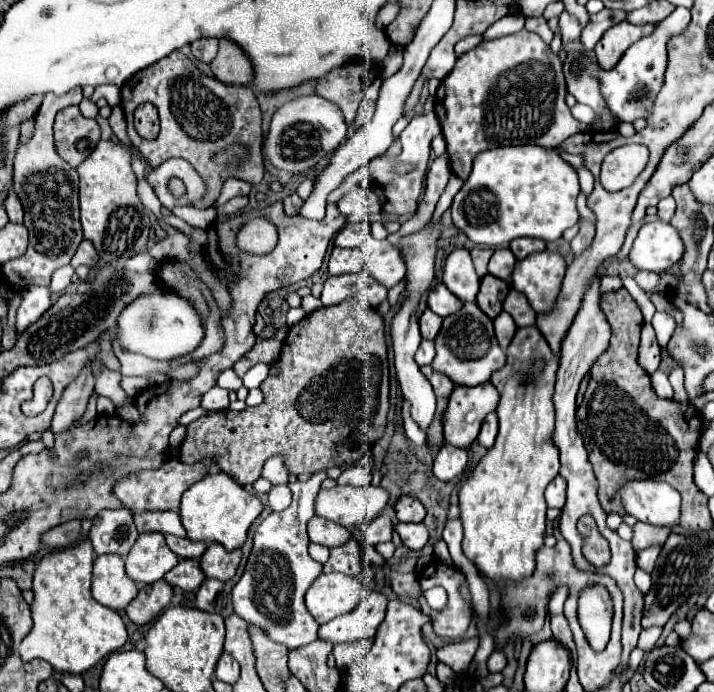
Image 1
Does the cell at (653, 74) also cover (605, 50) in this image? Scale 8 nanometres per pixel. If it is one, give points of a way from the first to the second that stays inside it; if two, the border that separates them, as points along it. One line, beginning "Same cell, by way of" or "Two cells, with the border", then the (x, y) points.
Two cells, with the border (600, 69), (609, 71), (615, 68), (623, 54), (635, 42), (638, 42), (645, 36), (650, 36), (654, 29), (656, 29), (656, 25)

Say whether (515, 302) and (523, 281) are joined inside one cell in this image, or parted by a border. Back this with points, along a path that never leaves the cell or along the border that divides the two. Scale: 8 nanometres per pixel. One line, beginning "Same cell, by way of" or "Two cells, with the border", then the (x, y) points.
Two cells, with the border (511, 286), (527, 297), (531, 308), (538, 315)

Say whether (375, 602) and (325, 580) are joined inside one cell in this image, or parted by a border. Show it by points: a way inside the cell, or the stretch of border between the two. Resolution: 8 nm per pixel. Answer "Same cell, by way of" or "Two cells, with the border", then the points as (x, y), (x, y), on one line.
Two cells, with the border (320, 625), (334, 620), (337, 616), (351, 612), (363, 600)

